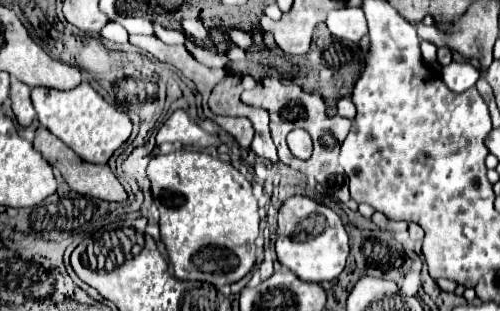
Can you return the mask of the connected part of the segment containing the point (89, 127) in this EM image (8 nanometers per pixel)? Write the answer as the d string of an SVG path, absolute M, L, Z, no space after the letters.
M83 81L79 87L71 91L35 87L31 91L31 99L39 123L89 163L107 163L111 155L131 135L131 119L127 117L127 113L107 103L87 81Z

